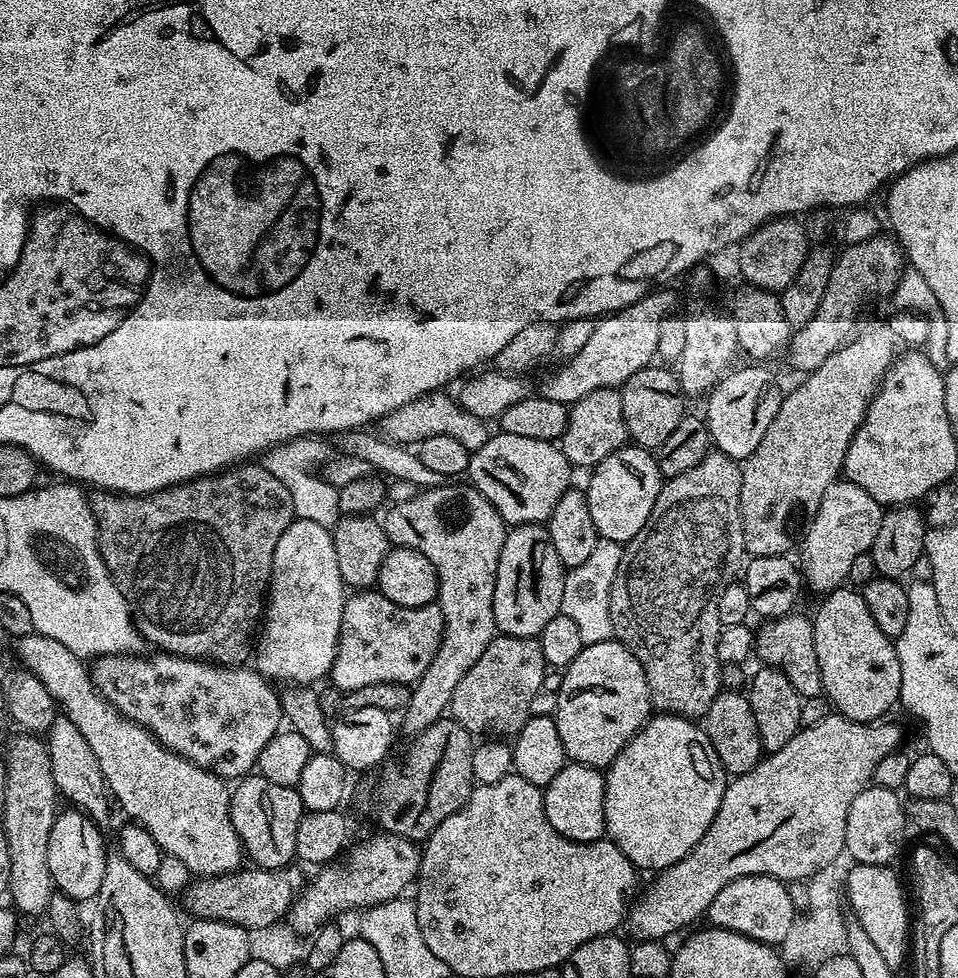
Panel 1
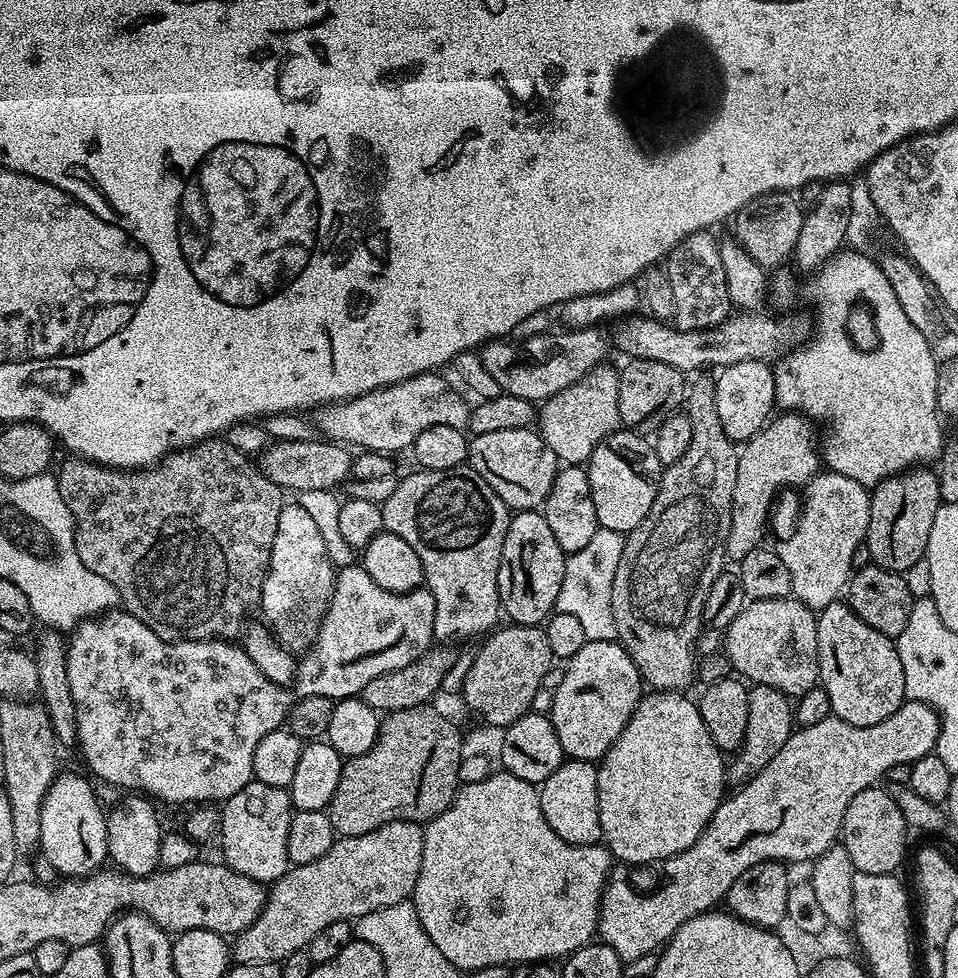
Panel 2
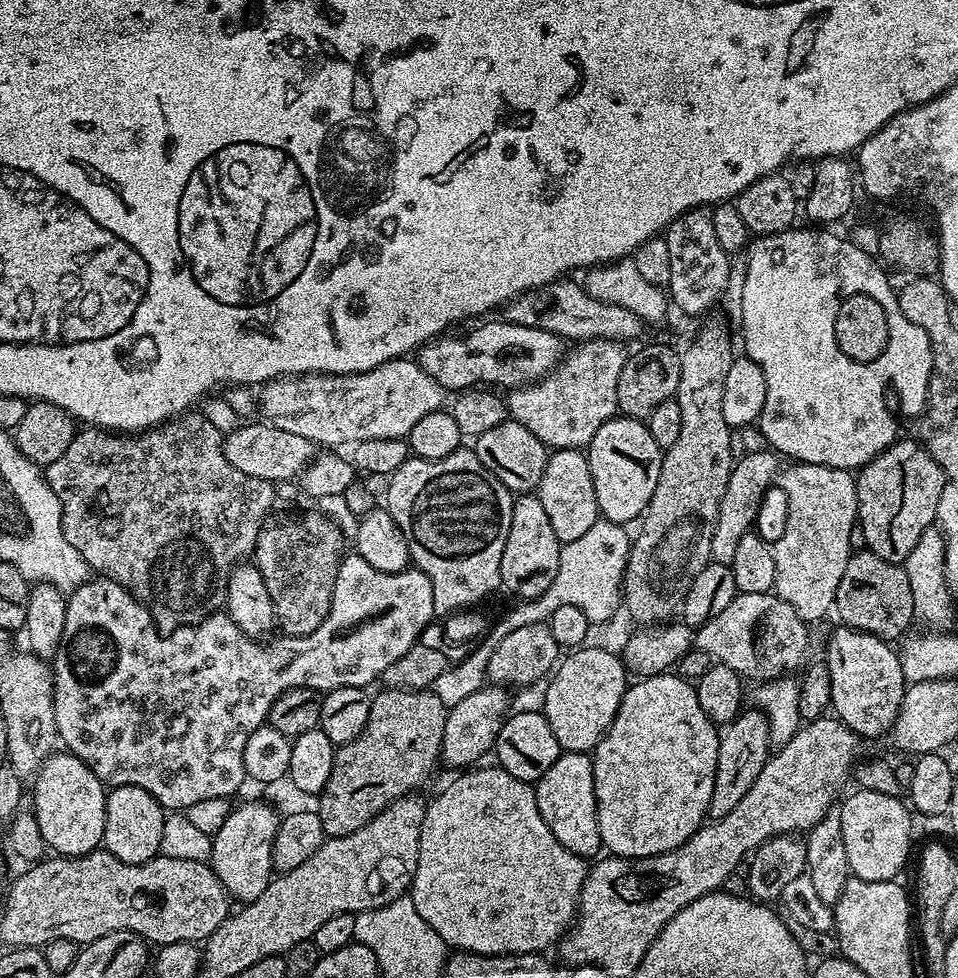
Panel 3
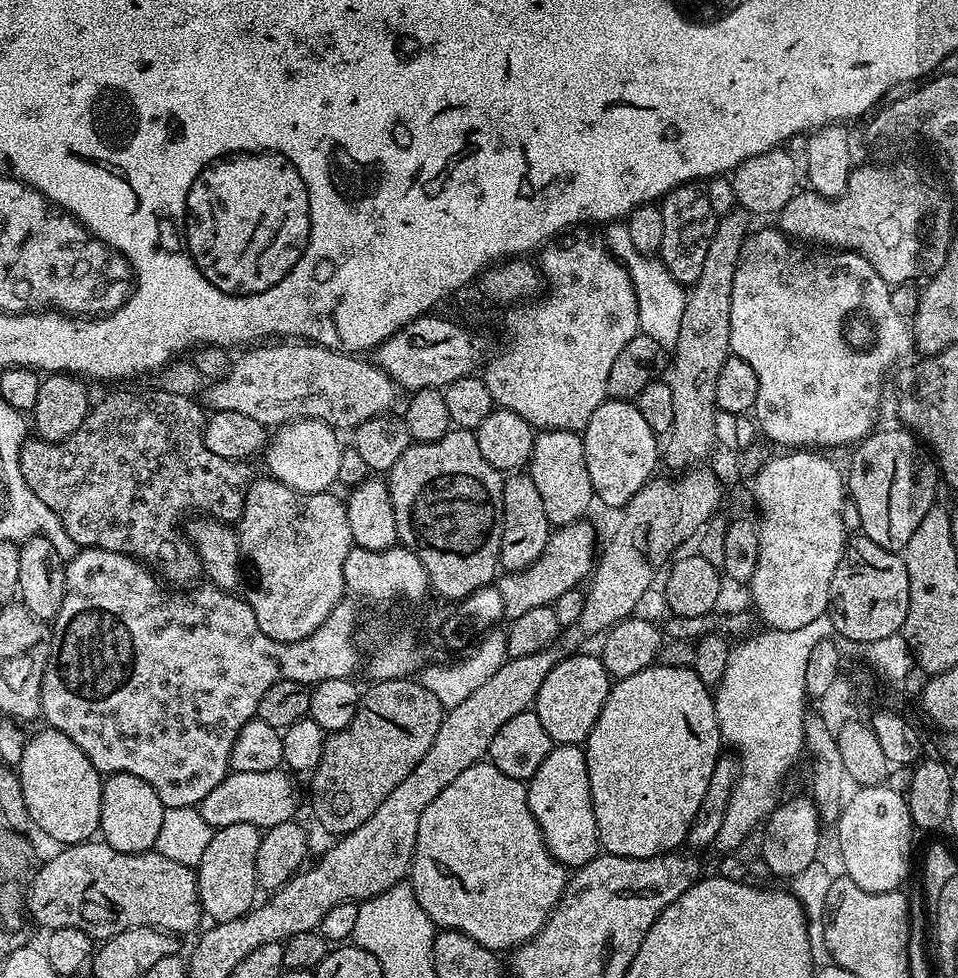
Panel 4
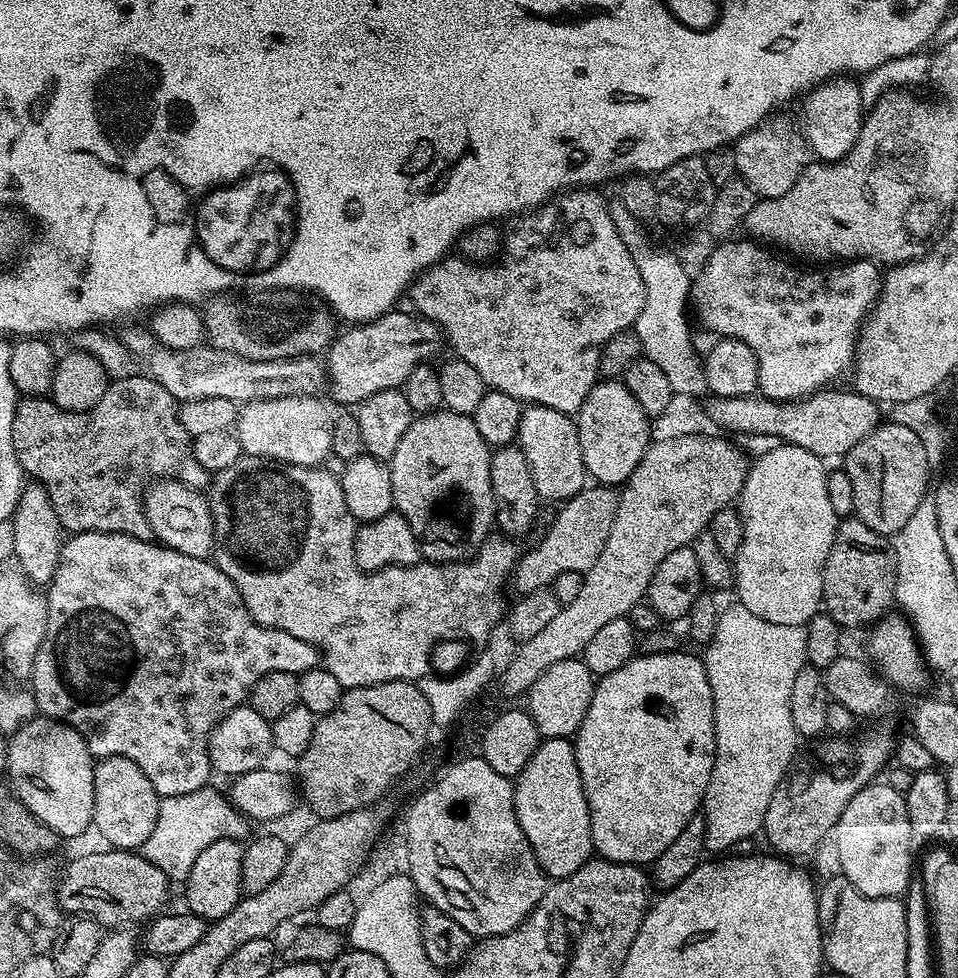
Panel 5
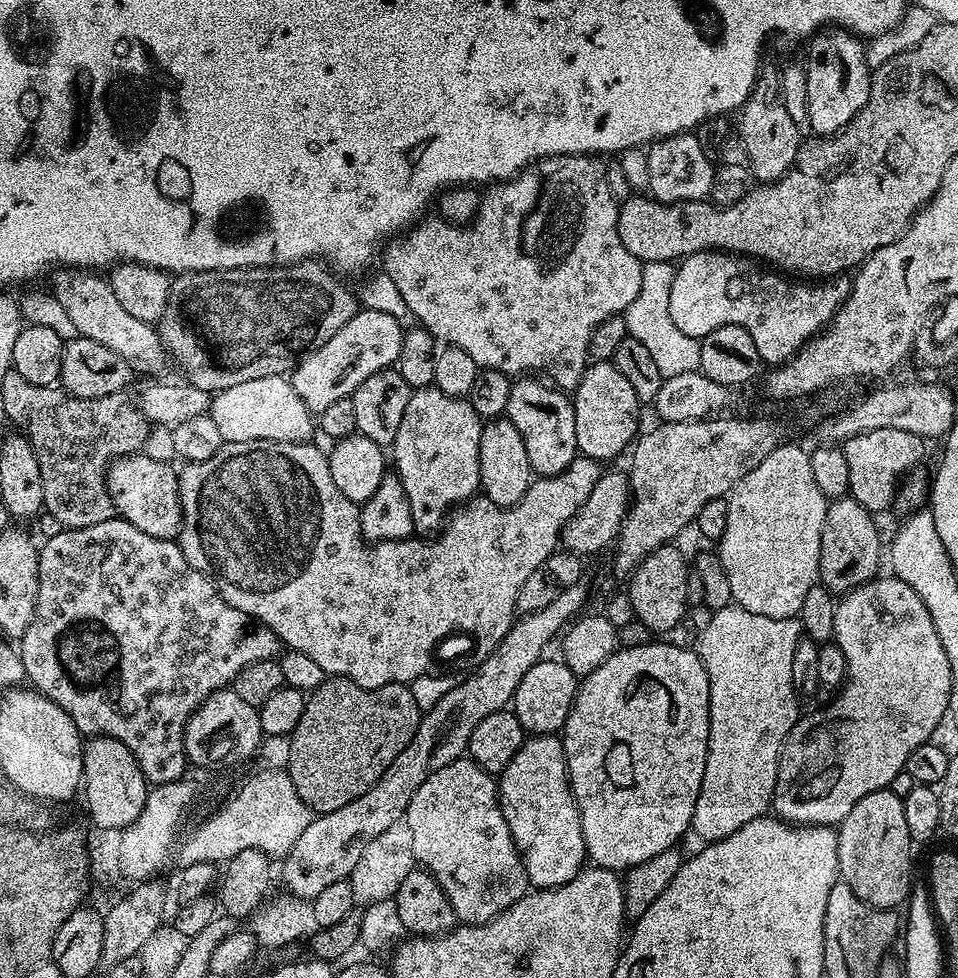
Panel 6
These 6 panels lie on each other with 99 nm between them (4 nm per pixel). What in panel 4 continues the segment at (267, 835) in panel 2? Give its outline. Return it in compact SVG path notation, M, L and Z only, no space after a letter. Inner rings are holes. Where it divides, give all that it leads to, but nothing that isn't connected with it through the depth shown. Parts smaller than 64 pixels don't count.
M250 824L226 826L213 831L210 846L206 846L202 862L194 869L200 910L207 919L209 916L209 921L221 924L242 918L257 903L256 863L261 835L261 829Z

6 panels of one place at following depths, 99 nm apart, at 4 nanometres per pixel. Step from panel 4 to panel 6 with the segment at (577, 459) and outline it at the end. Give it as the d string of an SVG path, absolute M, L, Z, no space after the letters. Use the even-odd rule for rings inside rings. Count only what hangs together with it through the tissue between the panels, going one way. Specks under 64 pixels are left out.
M540 378L517 379L510 390L506 419L518 426L518 434L522 434L522 442L526 442L526 458L530 458L530 466L537 477L557 476L576 460L574 406L567 391L549 386Z

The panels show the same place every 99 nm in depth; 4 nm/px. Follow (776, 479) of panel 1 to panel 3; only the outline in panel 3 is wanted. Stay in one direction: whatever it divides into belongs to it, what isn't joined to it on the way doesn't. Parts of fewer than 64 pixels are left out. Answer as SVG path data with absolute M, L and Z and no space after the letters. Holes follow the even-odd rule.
M771 450L763 451L752 452L741 460L739 457L732 465L732 473L726 482L726 494L722 494L722 502L718 506L718 522L714 526L714 538L710 542L712 559L717 564L731 565L734 554L738 551L738 542L742 542L745 534L753 531L752 523L755 522L756 515L764 504L764 495L777 479L777 453Z

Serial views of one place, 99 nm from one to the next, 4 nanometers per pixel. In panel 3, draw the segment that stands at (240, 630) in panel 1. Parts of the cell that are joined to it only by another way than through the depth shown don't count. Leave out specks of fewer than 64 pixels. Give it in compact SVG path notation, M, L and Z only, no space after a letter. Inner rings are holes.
M189 410L139 434L117 434L95 426L85 427L77 431L74 442L66 446L66 454L62 454L58 462L50 462L43 469L44 479L48 481L50 490L58 494L58 502L62 506L62 534L66 542L70 542L70 546L74 546L74 550L82 554L93 573L116 580L133 598L147 606L152 623L165 634L185 628L187 624L201 624L207 616L217 615L225 607L228 599L228 579L232 576L232 569L247 561L244 560L247 556L249 559L255 553L258 534L273 515L272 503L276 500L277 490L274 484L268 480L250 477L232 466L224 453L224 441L225 437L216 429L214 422L206 419L203 411Z

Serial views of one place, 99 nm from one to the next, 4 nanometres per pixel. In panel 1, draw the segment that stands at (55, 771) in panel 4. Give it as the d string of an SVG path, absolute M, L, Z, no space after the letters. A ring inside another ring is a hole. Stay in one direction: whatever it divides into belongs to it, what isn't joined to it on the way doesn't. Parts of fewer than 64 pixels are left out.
M79 810L57 811L56 821L50 830L50 874L52 883L64 895L77 902L95 901L102 886L102 874L106 874L106 862L110 855L104 849L101 825Z

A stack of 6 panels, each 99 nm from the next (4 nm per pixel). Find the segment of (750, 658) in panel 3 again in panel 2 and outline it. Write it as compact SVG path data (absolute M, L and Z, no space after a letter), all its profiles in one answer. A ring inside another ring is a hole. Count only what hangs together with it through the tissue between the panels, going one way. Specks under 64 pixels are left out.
M783 596L769 600L748 600L744 609L722 632L722 651L732 664L733 673L739 674L753 685L765 684L784 692L789 698L799 698L806 690L817 687L820 678L818 662L817 613L800 600Z

